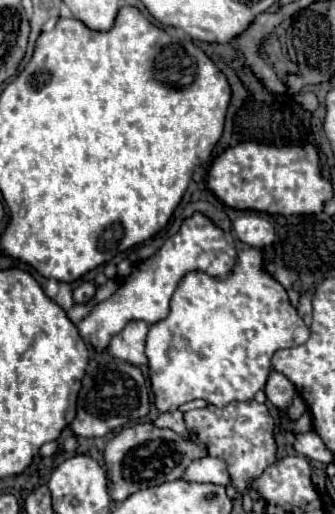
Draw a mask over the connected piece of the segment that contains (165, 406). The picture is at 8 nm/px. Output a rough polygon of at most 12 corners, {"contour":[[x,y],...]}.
{"contour":[[260,249],[188,273],[146,337],[156,409],[264,387],[310,329]]}

